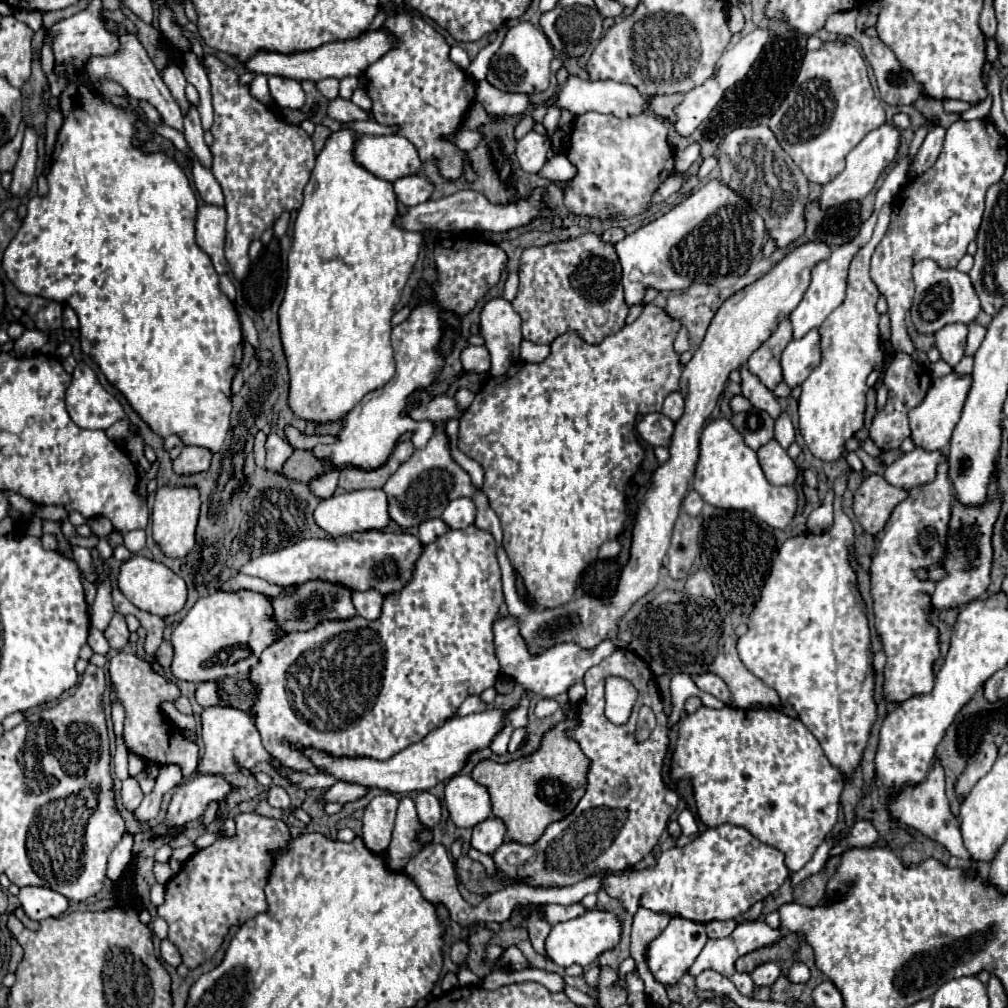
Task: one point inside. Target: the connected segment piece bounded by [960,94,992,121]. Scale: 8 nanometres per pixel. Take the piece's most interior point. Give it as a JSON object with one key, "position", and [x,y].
{"position":[981,110]}

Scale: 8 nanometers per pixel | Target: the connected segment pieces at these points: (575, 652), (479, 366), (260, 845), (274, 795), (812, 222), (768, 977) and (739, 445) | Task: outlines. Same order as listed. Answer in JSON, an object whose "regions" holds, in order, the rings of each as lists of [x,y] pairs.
{"regions":[[[[506,615],[506,617],[498,617],[492,625],[494,631],[494,651],[500,663],[500,673],[512,677],[516,683],[520,683],[522,687],[534,691],[538,697],[544,699],[554,699],[556,695],[568,691],[574,683],[582,681],[584,673],[600,663],[604,657],[608,657],[614,649],[618,649],[620,641],[612,641],[606,639],[600,645],[596,645],[594,649],[582,649],[580,645],[572,643],[562,643],[562,645],[554,645],[550,649],[544,649],[542,653],[532,653],[524,641],[524,637],[520,635],[520,625],[518,625],[518,617],[514,615]]],[[[468,345],[462,355],[464,371],[468,373],[488,373],[490,371],[490,353],[484,345]]],[[[240,813],[232,839],[218,839],[210,847],[196,851],[182,863],[180,873],[168,881],[166,899],[158,915],[166,919],[170,927],[168,939],[180,949],[182,961],[190,969],[208,961],[220,949],[230,927],[242,925],[268,909],[264,897],[264,885],[272,867],[268,853],[286,847],[290,839],[292,835],[282,821],[258,813]]],[[[270,787],[270,791],[268,791],[268,803],[272,807],[286,809],[290,805],[290,797],[288,797],[288,793],[286,793],[284,787]]],[[[810,201],[806,205],[806,221],[808,229],[796,243],[808,243],[808,241],[822,241],[830,245],[850,243],[852,235],[858,235],[862,227],[860,203],[850,201],[846,205],[820,209],[818,201]]],[[[764,963],[752,971],[752,979],[758,987],[772,987],[778,977],[780,977],[780,965],[778,963]]],[[[718,419],[704,427],[692,487],[706,503],[720,509],[746,509],[776,529],[784,529],[796,513],[796,489],[792,485],[776,487],[766,481],[756,451],[742,441],[742,433],[734,429],[732,419]]]]}

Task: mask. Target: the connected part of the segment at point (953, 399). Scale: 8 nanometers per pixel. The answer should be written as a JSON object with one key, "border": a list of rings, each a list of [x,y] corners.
{"border":[[[958,371],[948,373],[946,377],[934,379],[932,387],[928,389],[922,405],[914,407],[910,411],[910,429],[912,429],[912,439],[918,447],[926,449],[926,451],[934,451],[934,449],[946,449],[952,437],[952,431],[960,419],[964,401],[968,397],[970,391],[970,377],[972,375],[962,375]]]}

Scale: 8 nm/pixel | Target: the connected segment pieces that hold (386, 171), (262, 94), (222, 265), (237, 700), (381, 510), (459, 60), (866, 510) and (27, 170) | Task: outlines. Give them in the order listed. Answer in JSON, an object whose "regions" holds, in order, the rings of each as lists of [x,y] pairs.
{"regions":[[[[360,135],[354,157],[370,173],[386,181],[418,175],[424,169],[424,161],[418,157],[416,147],[402,135]]],[[[256,75],[256,79],[250,83],[250,91],[256,99],[260,99],[266,107],[272,107],[274,105],[274,99],[270,97],[270,89],[268,89],[268,77],[262,77],[262,75]]],[[[202,205],[196,215],[196,243],[206,251],[214,263],[218,275],[228,273],[228,263],[224,257],[224,237],[226,237],[226,209],[218,205]]],[[[222,677],[218,683],[218,697],[222,697],[220,705],[242,709],[250,717],[254,717],[252,707],[258,699],[258,689],[248,677]]],[[[360,489],[342,495],[332,495],[330,499],[322,499],[314,511],[314,523],[332,537],[342,537],[366,529],[384,529],[388,521],[388,501],[382,489]]],[[[454,45],[454,47],[450,49],[450,61],[452,61],[452,63],[456,63],[462,71],[466,71],[466,69],[468,69],[468,65],[470,65],[470,59],[468,59],[466,51],[464,51],[462,47],[458,47],[458,45]]],[[[868,475],[854,493],[854,513],[864,531],[876,535],[890,519],[894,507],[906,497],[906,489],[894,489],[894,485],[886,485],[882,475]]],[[[26,125],[24,143],[22,143],[22,149],[20,149],[18,163],[16,163],[14,171],[12,171],[12,185],[10,185],[10,191],[14,195],[18,195],[18,197],[24,197],[30,191],[32,183],[34,183],[36,161],[38,161],[36,143],[38,143],[36,129],[32,125]]]]}

